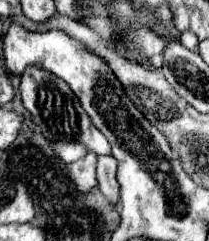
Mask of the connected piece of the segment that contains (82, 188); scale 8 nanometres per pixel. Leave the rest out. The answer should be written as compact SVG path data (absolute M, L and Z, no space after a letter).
M88 153L84 159L68 165L68 177L72 179L80 195L86 195L96 185L96 161L98 161L98 155Z

